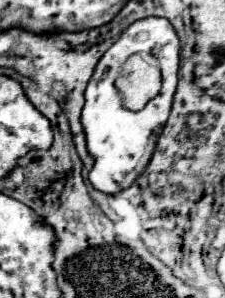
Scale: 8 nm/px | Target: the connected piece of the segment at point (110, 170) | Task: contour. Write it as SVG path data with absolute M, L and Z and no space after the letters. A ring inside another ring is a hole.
M147 17L143 21L135 21L129 25L119 41L115 41L103 59L97 63L95 73L85 89L85 105L81 111L81 123L85 131L87 151L93 157L93 167L89 171L89 181L93 187L105 195L115 195L127 189L147 167L155 143L167 123L171 97L177 89L177 69L179 69L179 39L171 27L171 23L163 17ZM143 51L157 51L157 59L161 63L163 87L155 99L151 99L141 111L129 111L123 107L119 91L115 87L115 79L123 63Z

